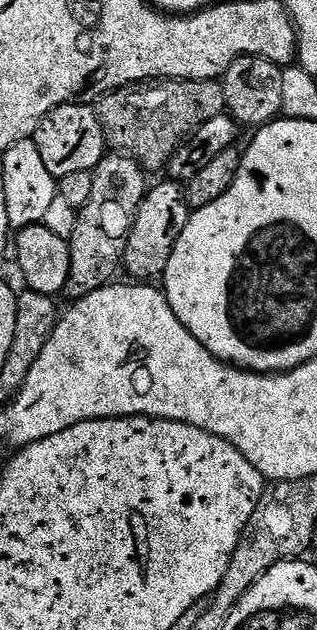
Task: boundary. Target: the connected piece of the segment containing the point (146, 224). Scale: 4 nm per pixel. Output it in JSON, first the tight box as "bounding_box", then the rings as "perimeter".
{"bounding_box":[123,180,192,280],"perimeter":[[[174,180],[159,182],[150,187],[135,213],[135,219],[129,232],[129,240],[125,248],[123,266],[135,280],[162,279],[165,268],[169,264],[169,256],[173,256],[173,248],[185,232],[185,224],[191,219],[192,209],[187,204],[184,187]]]}

